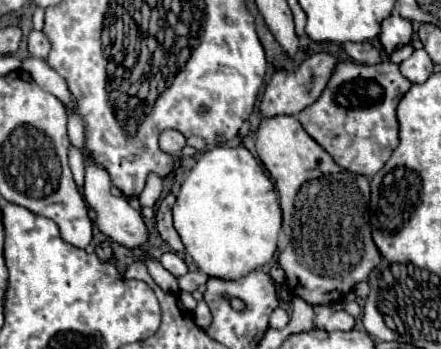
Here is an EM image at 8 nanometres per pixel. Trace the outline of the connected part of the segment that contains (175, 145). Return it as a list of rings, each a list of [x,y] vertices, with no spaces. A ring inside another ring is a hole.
[[[166,130],[160,134],[160,148],[172,156],[178,156],[186,146],[186,136],[178,130]]]

